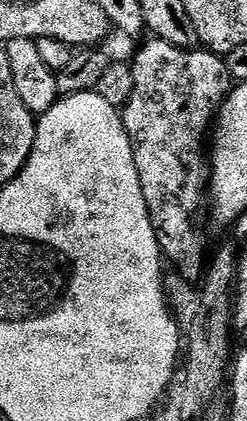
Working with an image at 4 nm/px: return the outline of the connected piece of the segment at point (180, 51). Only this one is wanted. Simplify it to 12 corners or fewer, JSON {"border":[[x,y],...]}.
{"border":[[146,38],[120,112],[161,254],[207,263],[196,223],[222,56]]}

